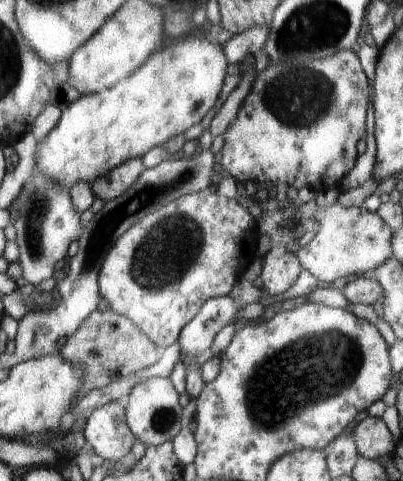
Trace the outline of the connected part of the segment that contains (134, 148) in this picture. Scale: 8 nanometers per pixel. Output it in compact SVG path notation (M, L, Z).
M190 33L185 40L169 44L149 56L141 68L117 82L113 88L101 94L81 95L62 111L59 122L49 132L49 136L38 143L36 168L47 174L53 182L59 182L70 190L77 182L91 184L93 180L109 174L113 168L132 158L142 159L149 150L164 145L170 138L199 124L219 99L227 74L228 64L221 48L222 45Z

